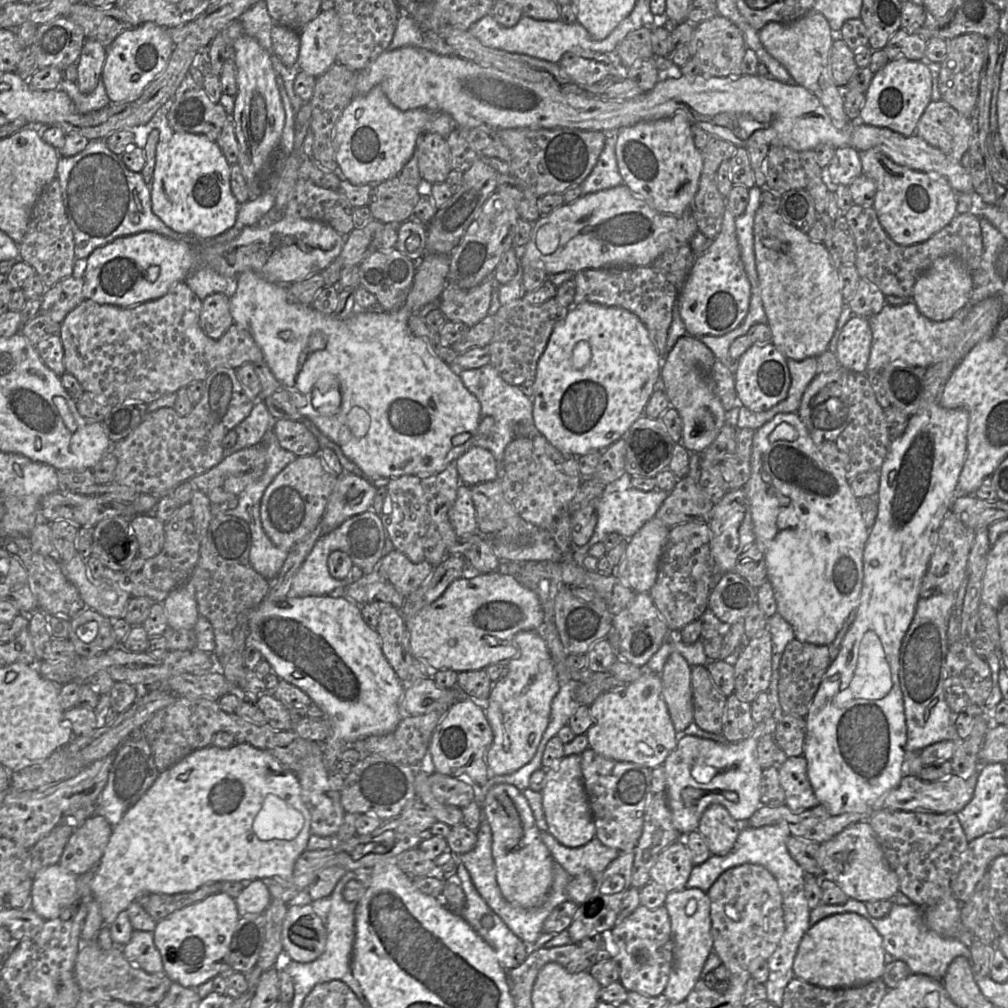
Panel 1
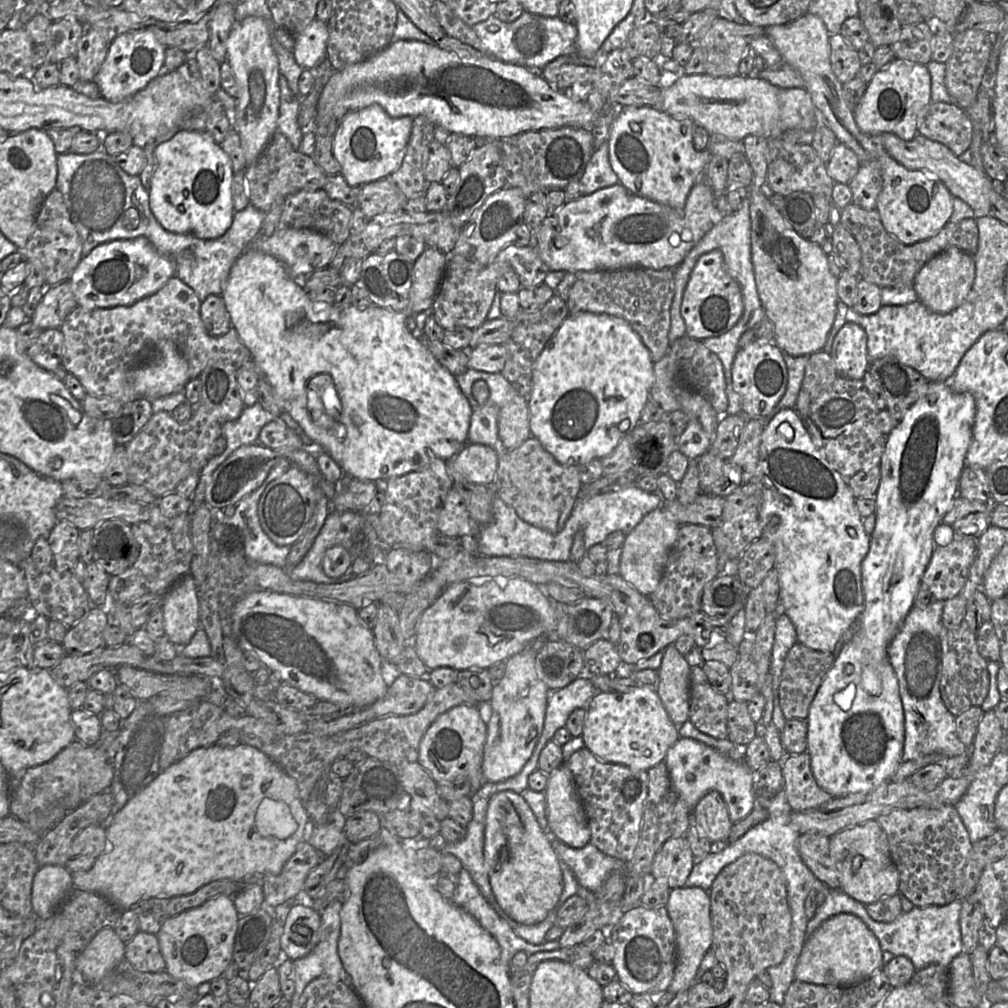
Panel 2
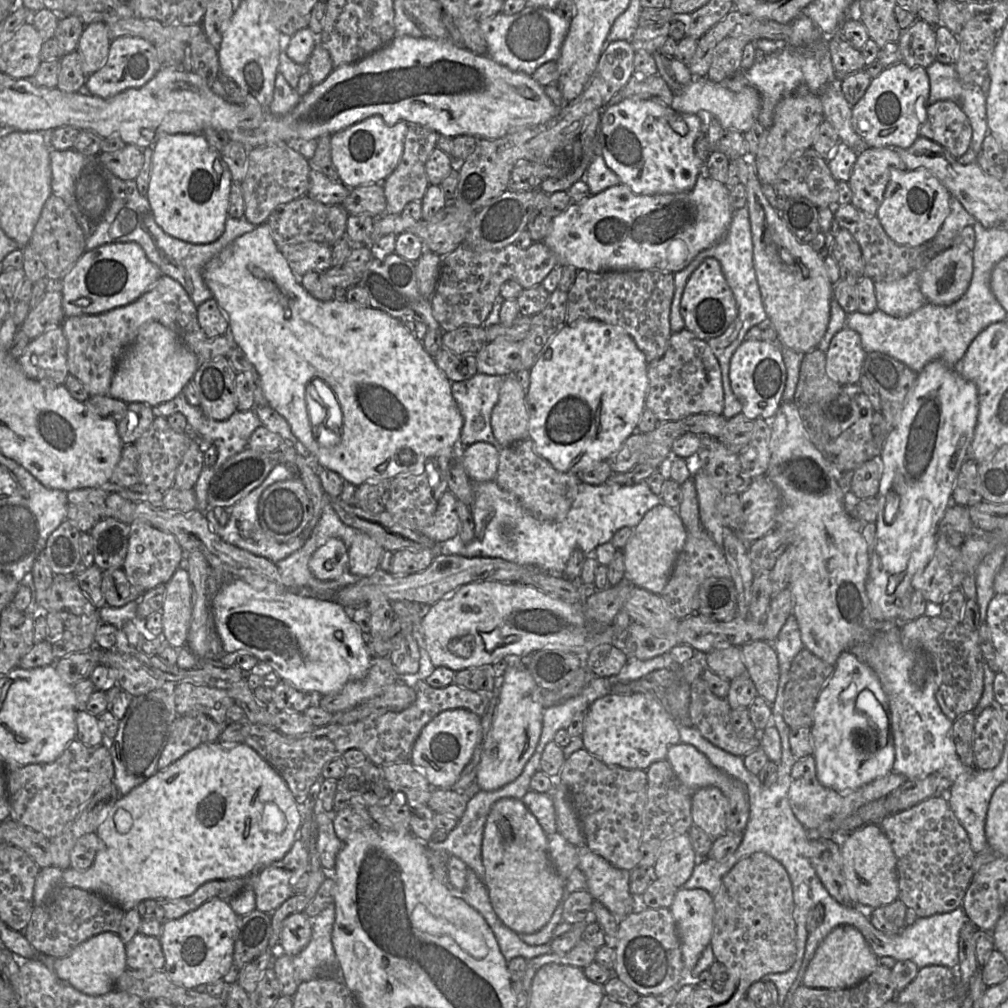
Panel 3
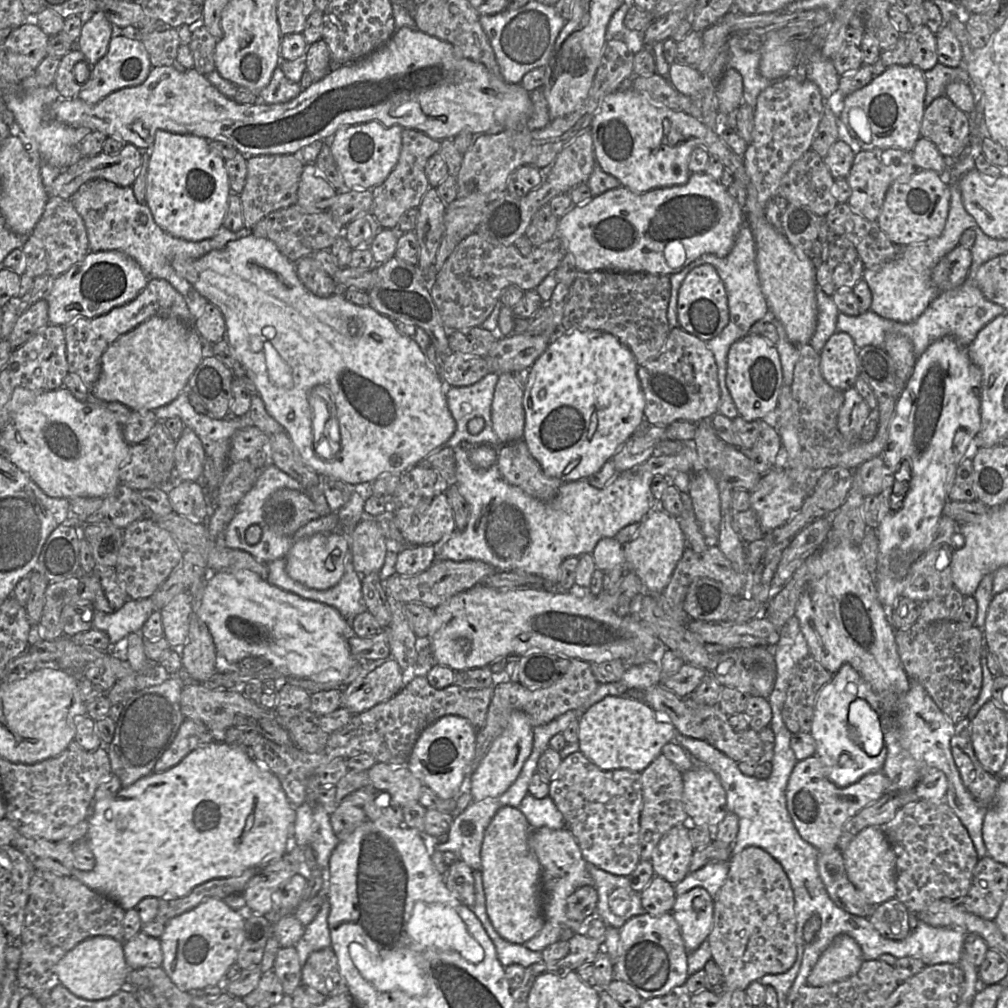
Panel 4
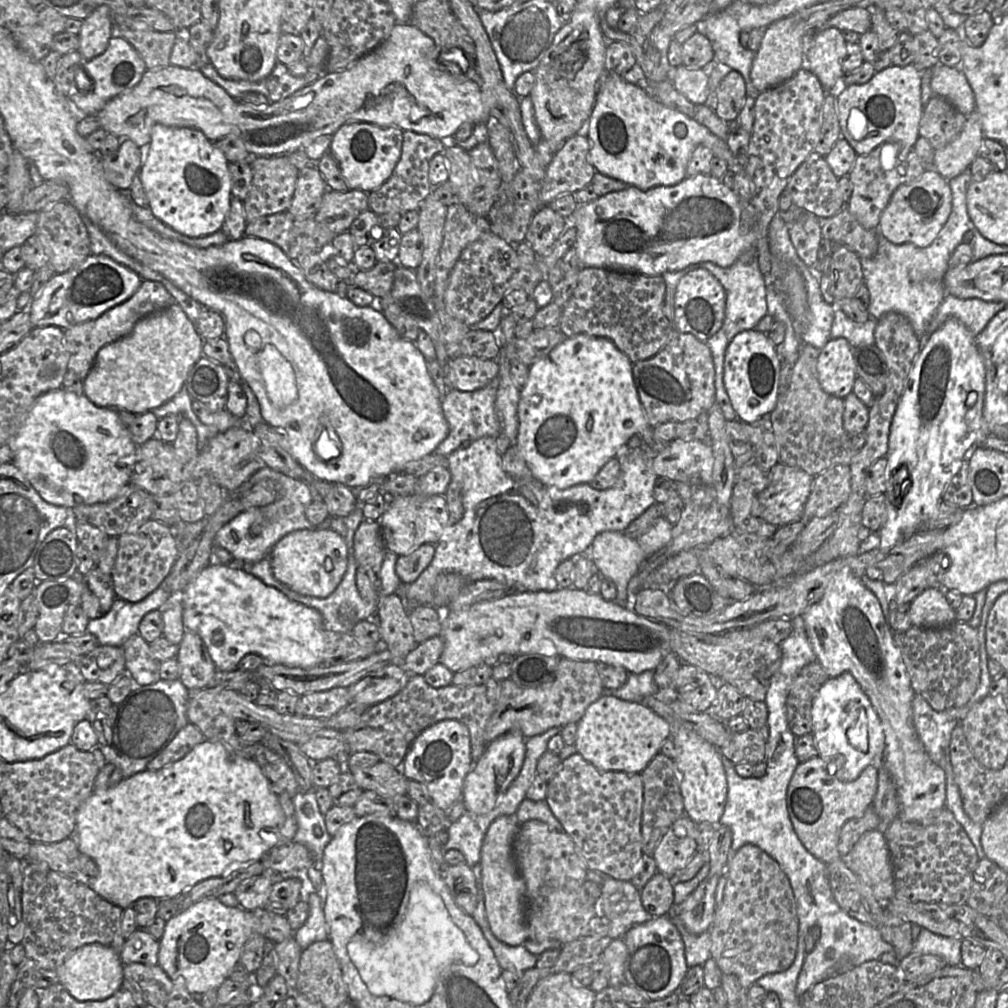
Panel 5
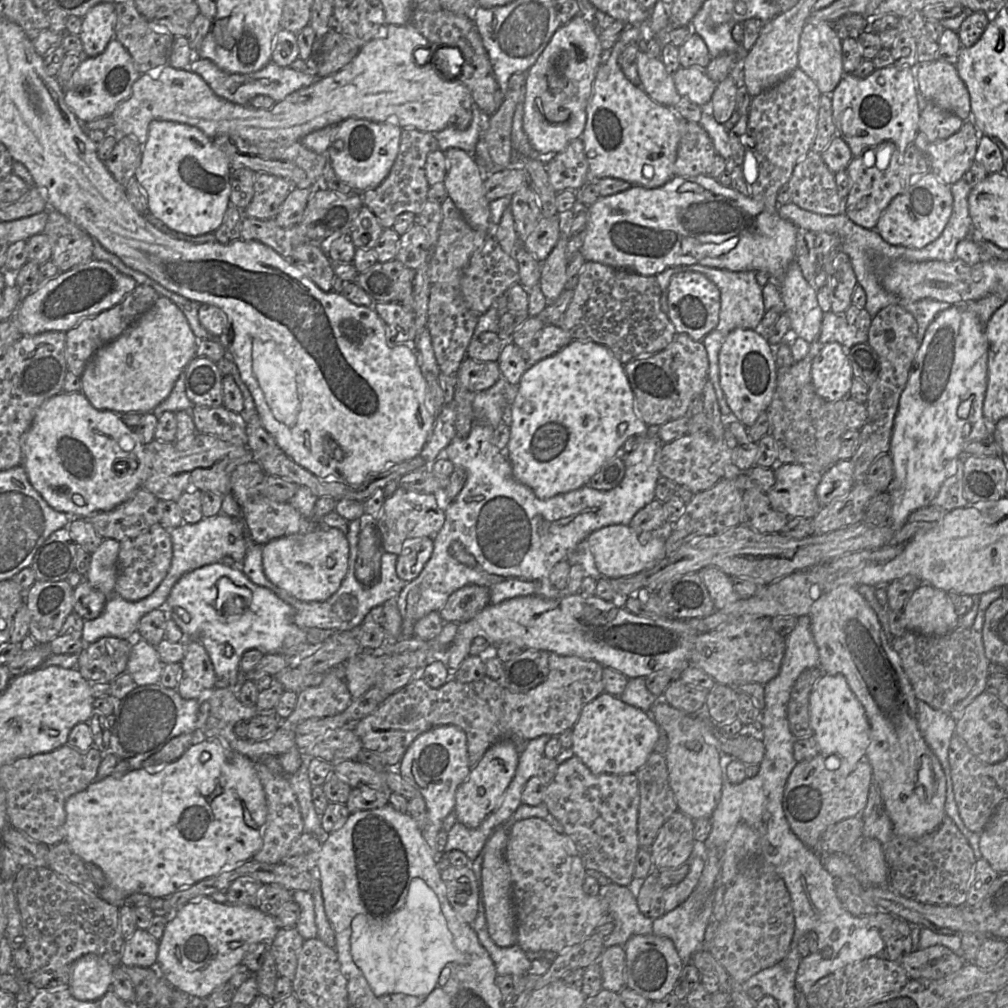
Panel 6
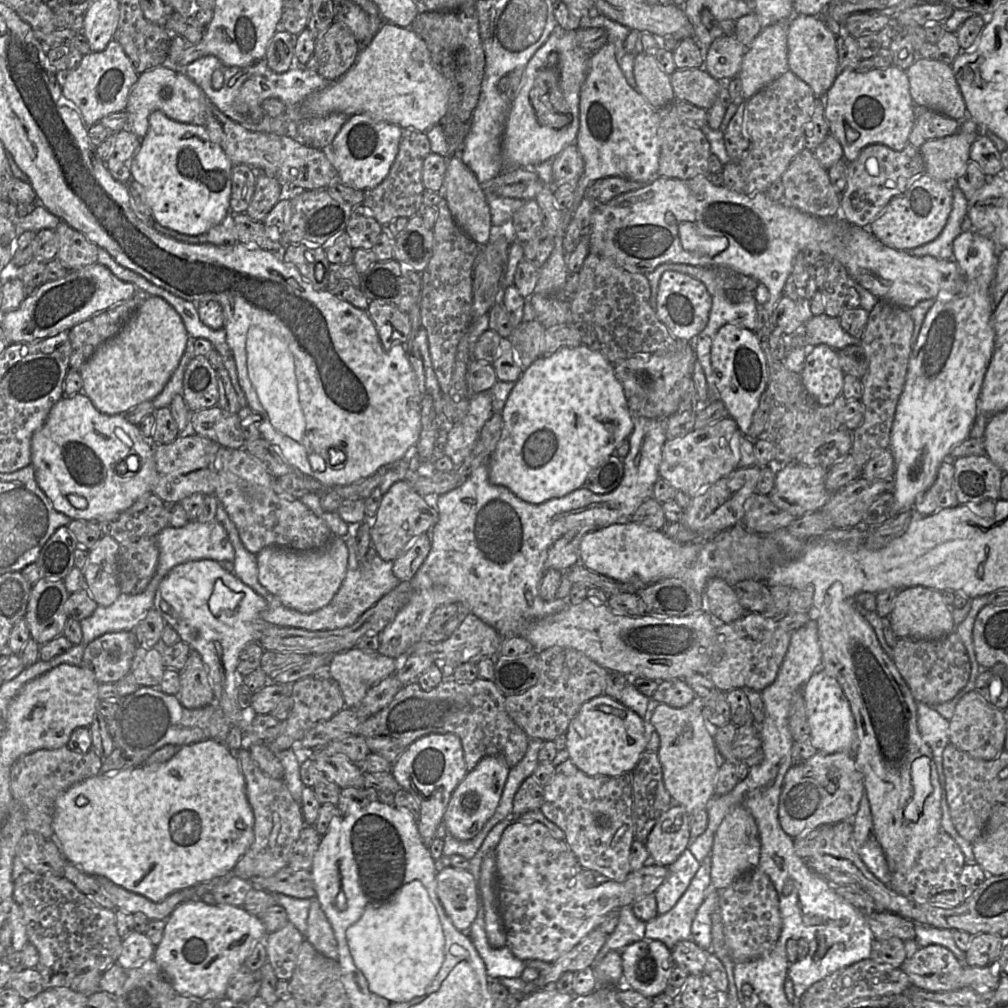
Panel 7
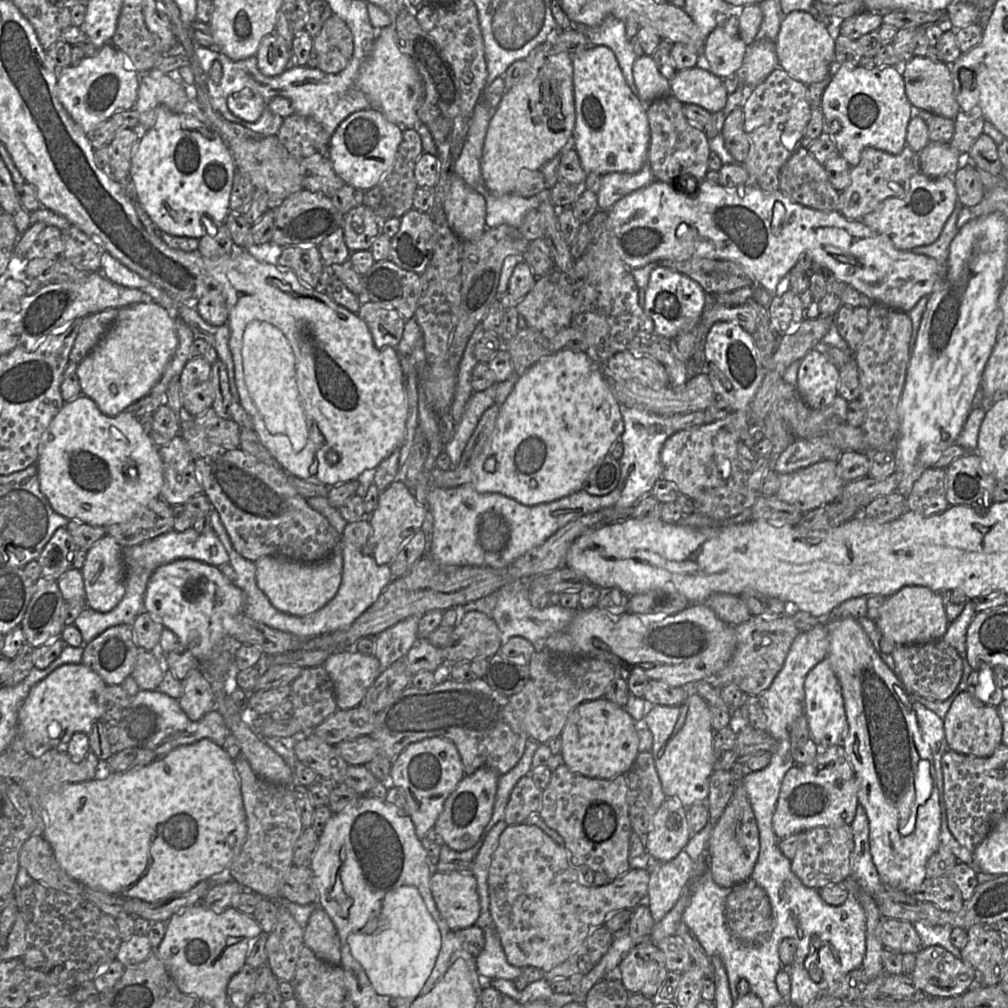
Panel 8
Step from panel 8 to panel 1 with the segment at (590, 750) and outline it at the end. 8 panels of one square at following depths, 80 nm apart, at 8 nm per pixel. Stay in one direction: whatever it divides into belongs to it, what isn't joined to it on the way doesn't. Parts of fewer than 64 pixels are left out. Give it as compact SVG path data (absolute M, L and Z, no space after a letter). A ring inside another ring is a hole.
M645 671L638 680L628 683L624 691L599 695L589 706L591 725L585 733L588 747L616 761L632 762L650 769L663 765L676 747L679 734L673 726L661 691L660 675ZM657 745L662 746L661 751L658 751Z

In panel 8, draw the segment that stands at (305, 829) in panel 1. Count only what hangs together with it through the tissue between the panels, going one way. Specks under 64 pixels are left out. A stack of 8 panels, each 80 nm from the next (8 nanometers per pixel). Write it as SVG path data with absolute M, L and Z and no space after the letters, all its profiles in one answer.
M207 738L179 746L165 756L158 756L145 766L123 772L105 772L105 769L101 769L100 773L97 773L95 778L91 780L61 785L42 797L41 808L44 821L42 836L49 842L57 862L70 878L81 883L84 887L114 896L138 898L146 902L157 902L173 894L186 892L199 882L228 870L239 855L247 838L246 814L234 760L230 758L222 746Z

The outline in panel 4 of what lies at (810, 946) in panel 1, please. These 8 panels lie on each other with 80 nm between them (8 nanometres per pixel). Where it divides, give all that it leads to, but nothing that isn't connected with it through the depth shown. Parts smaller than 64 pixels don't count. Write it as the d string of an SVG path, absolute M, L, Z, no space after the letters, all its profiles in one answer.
M837 936L822 953L807 978L807 985L819 987L855 975L864 962L859 944L850 936Z

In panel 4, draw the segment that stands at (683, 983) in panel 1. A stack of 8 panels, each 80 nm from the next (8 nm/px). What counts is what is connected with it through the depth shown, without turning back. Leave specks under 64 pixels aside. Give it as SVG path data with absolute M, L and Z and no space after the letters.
M695 887L685 894L676 895L676 902L673 906L672 914L680 927L688 956L689 952L696 950L708 939L713 927L714 899L704 888Z

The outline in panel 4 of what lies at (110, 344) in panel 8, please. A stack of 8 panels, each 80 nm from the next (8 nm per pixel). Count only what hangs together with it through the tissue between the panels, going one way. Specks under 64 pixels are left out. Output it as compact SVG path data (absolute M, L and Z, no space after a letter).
M151 317L114 341L103 353L101 373L90 399L119 402L131 410L154 411L175 400L210 352L194 327L174 317Z

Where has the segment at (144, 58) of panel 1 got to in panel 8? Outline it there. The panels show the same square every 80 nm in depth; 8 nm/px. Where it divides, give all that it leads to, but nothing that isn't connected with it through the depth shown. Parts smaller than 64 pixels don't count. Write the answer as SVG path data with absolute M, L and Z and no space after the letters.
M106 43L92 57L85 57L77 66L59 69L57 97L71 118L85 133L108 120L118 112L134 108L140 74L128 63L125 54Z

